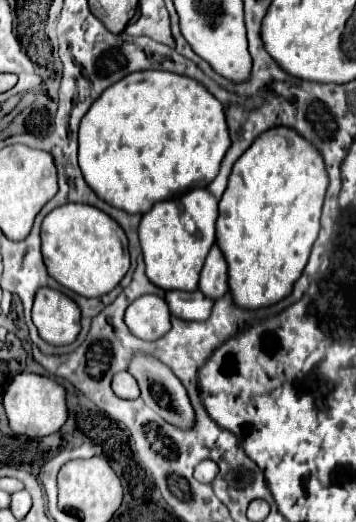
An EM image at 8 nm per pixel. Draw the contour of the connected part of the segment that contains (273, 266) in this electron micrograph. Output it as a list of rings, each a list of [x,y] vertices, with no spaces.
[[[275,127],[275,129],[269,129],[267,133],[261,133],[253,145],[249,147],[249,151],[245,151],[237,163],[233,165],[233,171],[231,171],[231,177],[229,177],[229,185],[219,201],[219,219],[217,219],[217,243],[221,245],[221,251],[225,251],[225,259],[227,259],[227,265],[229,265],[229,291],[233,295],[233,301],[243,307],[243,309],[257,309],[257,307],[265,307],[265,305],[273,305],[281,299],[285,299],[291,289],[293,289],[293,283],[301,277],[303,269],[305,269],[305,263],[309,259],[309,253],[311,253],[311,247],[317,239],[317,233],[319,233],[319,217],[321,217],[321,207],[323,207],[323,199],[325,199],[325,191],[327,191],[327,171],[325,171],[325,161],[321,159],[321,153],[313,147],[313,143],[305,141],[301,135],[297,135],[291,127]]]

